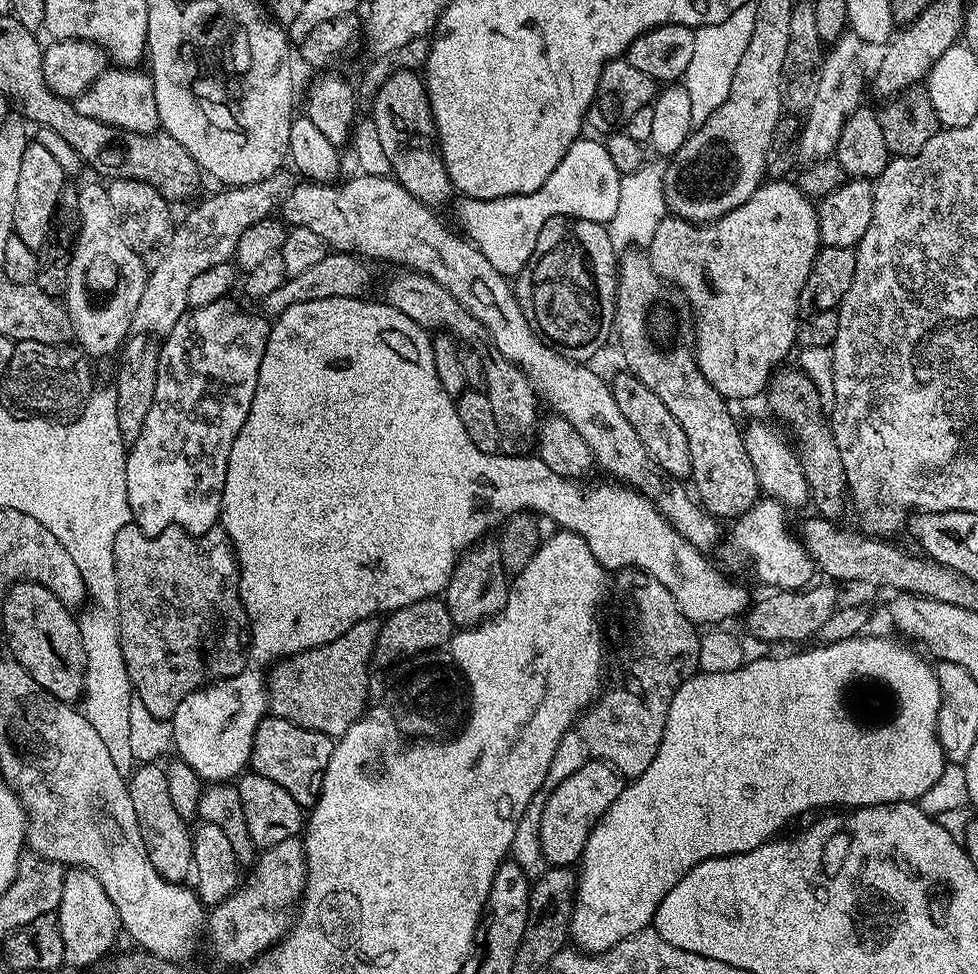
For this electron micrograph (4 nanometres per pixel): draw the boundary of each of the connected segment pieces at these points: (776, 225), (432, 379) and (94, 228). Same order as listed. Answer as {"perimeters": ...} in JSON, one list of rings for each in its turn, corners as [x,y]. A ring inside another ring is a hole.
{"perimeters":[[[[768,180],[761,183],[759,188],[742,206],[727,212],[722,218],[712,220],[708,224],[692,224],[674,215],[667,215],[662,222],[658,222],[658,230],[654,230],[654,238],[649,242],[646,249],[648,261],[654,266],[654,270],[663,280],[667,280],[674,288],[679,288],[688,298],[688,303],[698,313],[694,320],[696,334],[696,361],[710,386],[718,390],[718,394],[729,402],[735,400],[748,400],[765,391],[772,373],[785,363],[788,351],[795,349],[798,344],[798,329],[802,323],[802,313],[799,308],[799,292],[810,275],[811,266],[814,265],[817,252],[821,249],[820,235],[818,234],[818,218],[816,217],[816,204],[809,200],[795,183],[788,180]]],[[[339,296],[338,298],[322,298],[314,302],[298,302],[294,306],[290,306],[290,310],[286,310],[281,316],[275,317],[271,321],[268,330],[268,341],[266,342],[266,354],[262,354],[262,366],[258,370],[258,386],[254,390],[254,398],[250,402],[250,414],[246,414],[246,422],[242,422],[242,430],[238,430],[238,438],[234,438],[234,446],[230,446],[230,462],[226,466],[226,486],[222,490],[222,506],[220,507],[219,523],[222,525],[225,532],[228,534],[229,541],[232,546],[232,551],[236,553],[236,562],[240,565],[240,597],[244,603],[244,609],[248,615],[248,622],[250,625],[250,664],[239,672],[236,676],[230,676],[227,680],[213,682],[203,690],[198,692],[191,692],[186,694],[186,698],[182,698],[182,702],[178,702],[178,710],[174,710],[171,716],[172,721],[172,742],[174,745],[174,752],[181,760],[185,760],[200,776],[201,781],[204,782],[232,782],[237,779],[249,767],[252,759],[252,747],[254,746],[254,734],[256,728],[260,725],[260,721],[266,715],[266,708],[263,703],[248,704],[248,696],[256,696],[265,691],[266,680],[256,668],[267,669],[269,665],[273,665],[284,659],[285,656],[293,656],[299,652],[305,652],[311,648],[320,648],[324,644],[334,642],[342,634],[346,634],[346,630],[350,630],[350,626],[354,626],[363,620],[371,620],[379,617],[381,614],[389,612],[396,612],[402,606],[410,606],[419,600],[430,600],[439,597],[441,593],[447,589],[452,571],[456,569],[456,564],[460,557],[472,547],[473,544],[485,539],[489,535],[488,532],[499,529],[504,521],[512,516],[517,516],[519,512],[526,512],[529,514],[539,514],[541,517],[549,516],[550,519],[556,523],[561,529],[578,534],[578,538],[582,538],[582,542],[586,542],[586,546],[590,546],[590,554],[594,554],[594,558],[598,558],[598,562],[605,570],[632,570],[636,569],[644,573],[645,576],[662,582],[662,586],[666,586],[666,590],[670,590],[670,594],[678,602],[678,606],[682,610],[682,614],[686,614],[686,618],[692,621],[697,626],[720,626],[725,622],[724,620],[732,620],[736,615],[739,617],[741,613],[749,607],[750,599],[748,600],[748,592],[740,584],[731,584],[710,561],[707,560],[705,553],[701,549],[696,548],[690,542],[686,542],[686,538],[682,538],[682,534],[678,534],[678,530],[674,530],[674,526],[668,524],[668,519],[661,514],[657,508],[648,501],[641,492],[637,492],[635,488],[629,488],[623,482],[608,482],[612,484],[588,484],[585,488],[579,488],[575,479],[559,476],[554,474],[554,470],[550,470],[550,466],[546,466],[546,462],[542,462],[539,455],[536,454],[486,454],[482,450],[478,450],[478,446],[474,446],[474,442],[470,442],[470,437],[466,434],[466,430],[462,427],[462,421],[458,418],[458,410],[456,409],[455,399],[446,394],[446,390],[442,390],[442,382],[438,382],[438,373],[434,371],[434,350],[432,349],[432,336],[423,328],[415,324],[410,318],[406,318],[406,314],[402,314],[398,310],[394,310],[390,305],[377,302],[371,304],[368,298],[357,298],[355,296]]],[[[100,184],[79,185],[80,236],[72,250],[68,291],[62,296],[62,303],[70,314],[75,343],[89,358],[115,357],[125,347],[129,339],[127,336],[132,332],[132,319],[138,310],[138,298],[142,298],[144,284],[148,281],[145,261],[140,259],[140,255],[128,245],[127,239],[122,235],[122,229],[112,213],[107,187]],[[99,260],[109,260],[116,271],[116,285],[112,288],[112,297],[105,304],[95,304],[87,288],[88,275]]]]}

